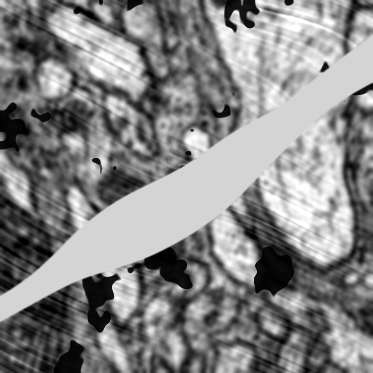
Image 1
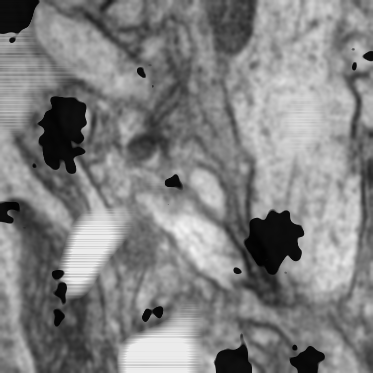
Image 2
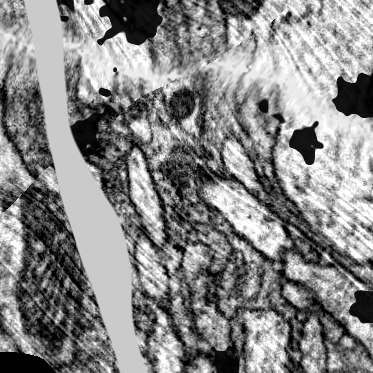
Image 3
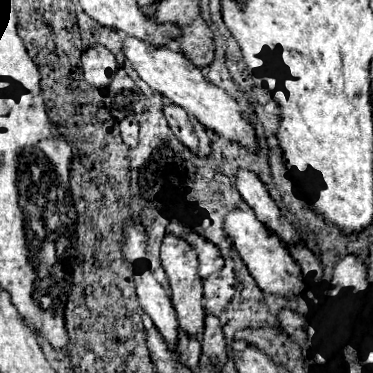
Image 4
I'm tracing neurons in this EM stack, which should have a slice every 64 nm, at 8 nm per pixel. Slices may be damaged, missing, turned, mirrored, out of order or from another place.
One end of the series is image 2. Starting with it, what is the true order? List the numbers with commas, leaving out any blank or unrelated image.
2, 3, 1, 4

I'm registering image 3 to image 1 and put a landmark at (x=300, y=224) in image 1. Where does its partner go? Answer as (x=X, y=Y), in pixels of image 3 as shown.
(x=337, y=205)

